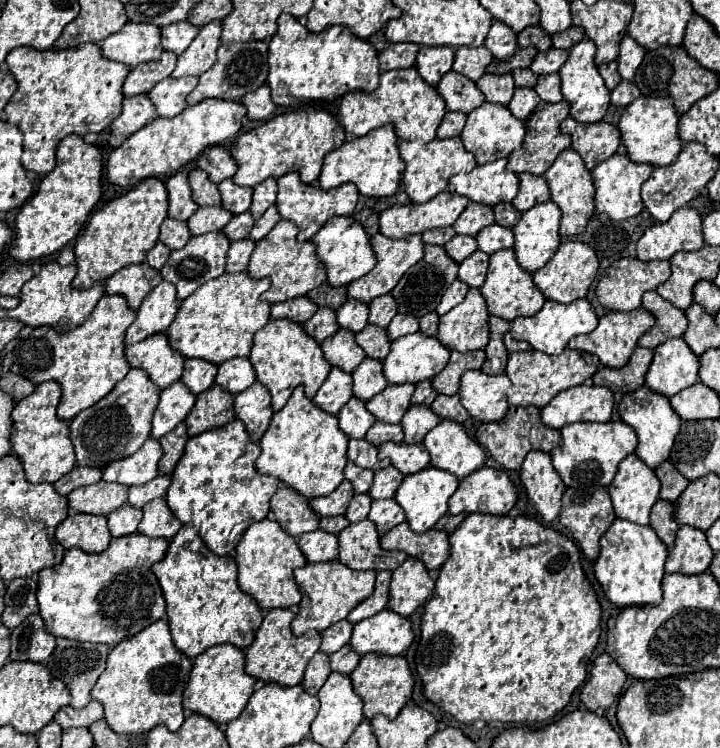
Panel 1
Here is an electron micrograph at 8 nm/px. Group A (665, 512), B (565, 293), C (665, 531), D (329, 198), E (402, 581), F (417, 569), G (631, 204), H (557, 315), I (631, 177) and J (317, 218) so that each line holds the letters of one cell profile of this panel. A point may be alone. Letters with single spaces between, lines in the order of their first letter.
A C
B
D J
E F
G I
H

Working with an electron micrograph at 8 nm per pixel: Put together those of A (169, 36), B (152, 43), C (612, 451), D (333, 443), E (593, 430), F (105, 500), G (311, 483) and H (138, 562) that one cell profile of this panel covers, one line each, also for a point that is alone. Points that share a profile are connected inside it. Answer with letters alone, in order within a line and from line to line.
A
B
C E
D G
F
H

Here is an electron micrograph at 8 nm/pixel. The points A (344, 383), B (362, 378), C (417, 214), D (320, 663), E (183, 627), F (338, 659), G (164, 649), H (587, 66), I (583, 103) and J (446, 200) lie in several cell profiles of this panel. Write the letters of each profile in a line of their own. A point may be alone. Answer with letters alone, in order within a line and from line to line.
A
B
C J
D
E
F
G
H I

